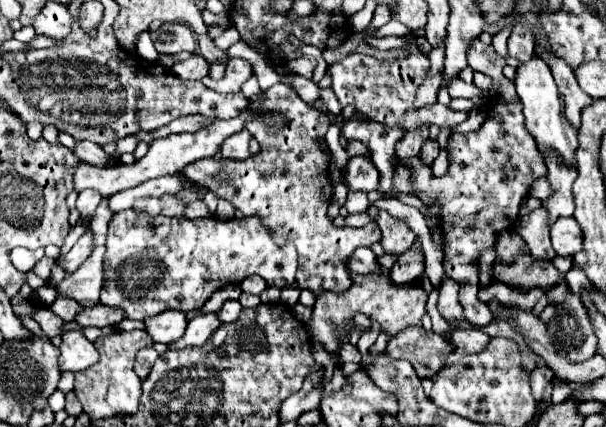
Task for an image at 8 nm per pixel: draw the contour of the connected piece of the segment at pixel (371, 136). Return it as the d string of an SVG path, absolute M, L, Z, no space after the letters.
M350 119L342 125L340 133L348 141L360 141L370 149L372 161L380 173L378 191L382 193L382 199L394 199L394 193L398 193L394 187L396 165L392 163L394 145L402 139L404 131L382 127L380 123L374 123L370 119Z

